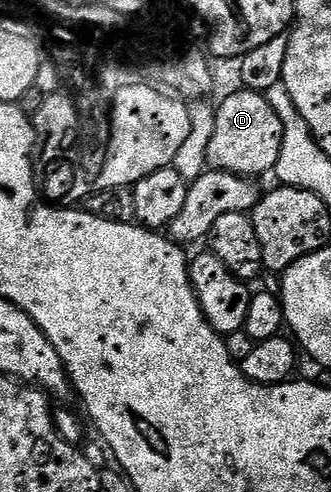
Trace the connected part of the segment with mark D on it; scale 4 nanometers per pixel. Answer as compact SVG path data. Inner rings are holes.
M242 87L241 92L233 92L222 104L216 105L217 117L215 130L207 146L206 162L210 169L219 172L230 172L236 176L258 178L264 172L272 173L279 162L279 150L283 150L283 122L279 122L279 114L271 106L268 95L264 92L254 92Z

